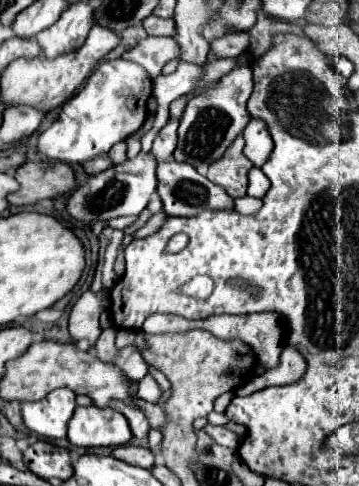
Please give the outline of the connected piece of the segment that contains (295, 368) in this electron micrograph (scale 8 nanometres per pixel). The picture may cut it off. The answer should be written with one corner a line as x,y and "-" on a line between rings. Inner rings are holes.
286,346
284,352
282,352
282,356
280,356
278,368
254,376
254,378
248,380
244,386
240,386
240,388
236,390
236,394
246,396
246,394
252,394
252,392
262,390
262,388
268,388
268,386
294,384
294,382
298,382
298,380
302,378
304,372
306,372
306,360
304,360
304,356
300,356
296,348

